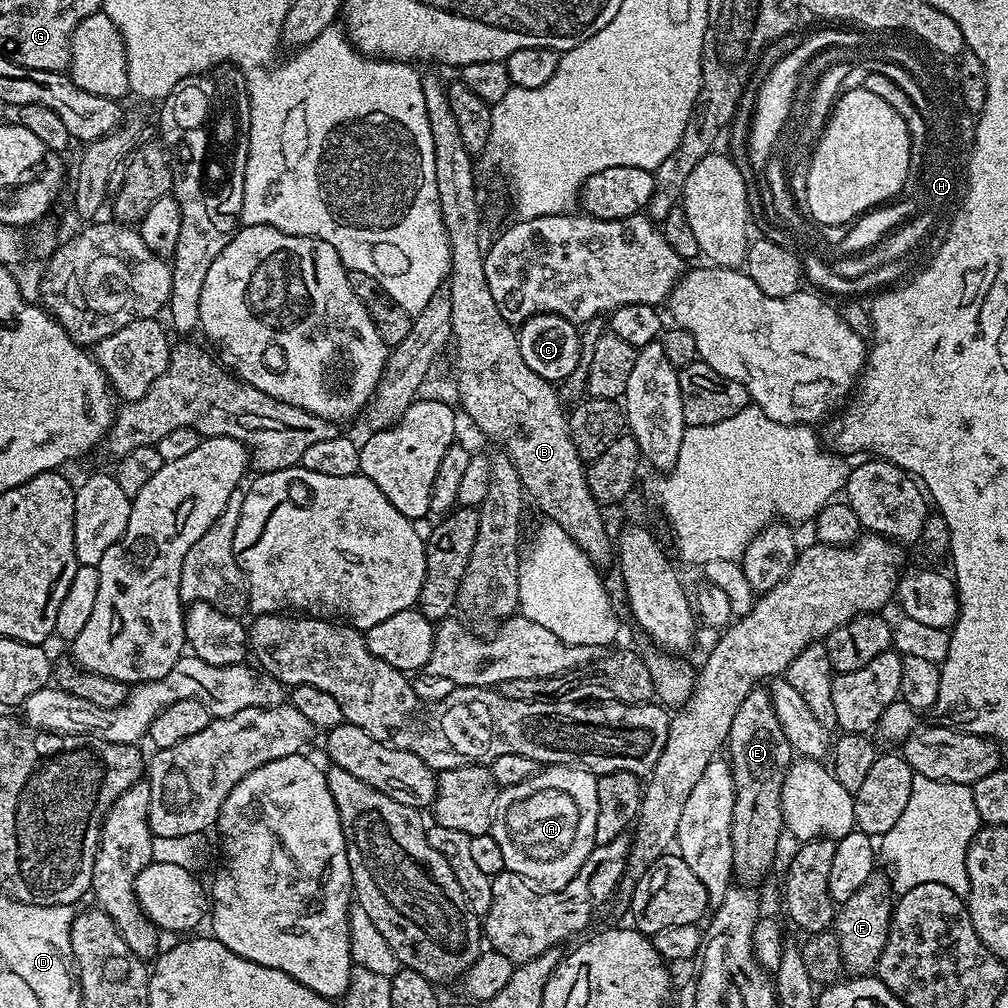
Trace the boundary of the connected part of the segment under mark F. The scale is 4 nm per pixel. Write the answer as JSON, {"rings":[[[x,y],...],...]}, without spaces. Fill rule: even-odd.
{"rings":[[[874,874],[858,890],[858,894],[839,905],[834,921],[834,931],[841,948],[843,971],[848,974],[868,974],[873,971],[886,946],[894,907],[893,885],[887,875]]]}

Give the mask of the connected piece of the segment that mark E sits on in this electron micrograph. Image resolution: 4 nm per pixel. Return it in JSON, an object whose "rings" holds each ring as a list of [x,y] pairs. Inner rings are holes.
{"rings":[[[756,686],[750,694],[746,694],[746,702],[738,706],[738,714],[734,714],[734,722],[730,722],[727,752],[736,791],[732,826],[732,875],[741,885],[756,886],[771,866],[776,856],[776,847],[780,844],[780,834],[785,831],[782,788],[788,767],[794,759],[790,742],[782,730],[782,722],[778,722],[771,691],[764,689],[763,692],[760,686]]]}

